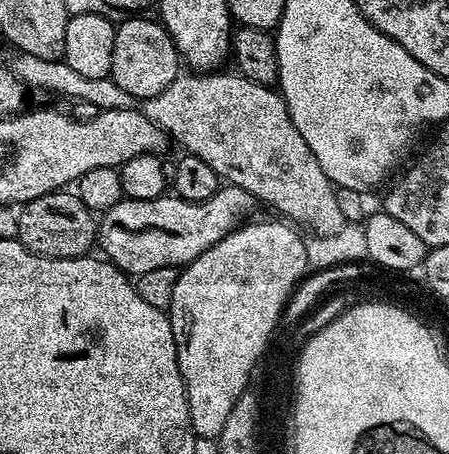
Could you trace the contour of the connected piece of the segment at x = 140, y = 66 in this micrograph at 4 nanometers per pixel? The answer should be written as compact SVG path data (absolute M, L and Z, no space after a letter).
M129 16L116 23L115 52L111 52L111 76L123 92L131 92L139 100L159 96L167 84L171 84L183 70L183 59L177 52L177 46L171 36L165 31L160 21L149 19L149 16Z

